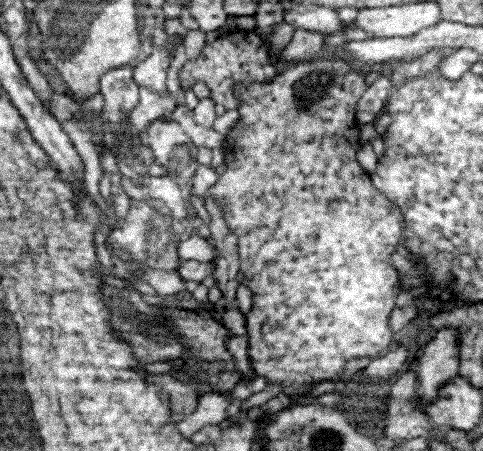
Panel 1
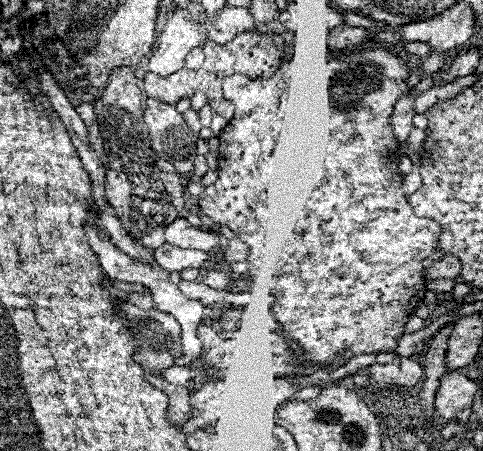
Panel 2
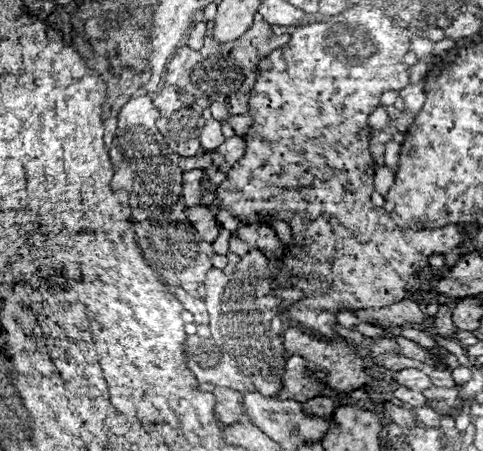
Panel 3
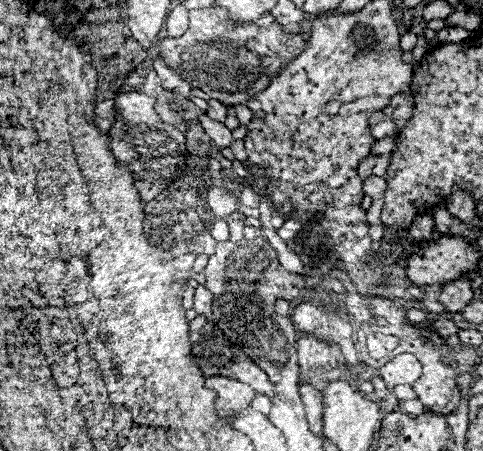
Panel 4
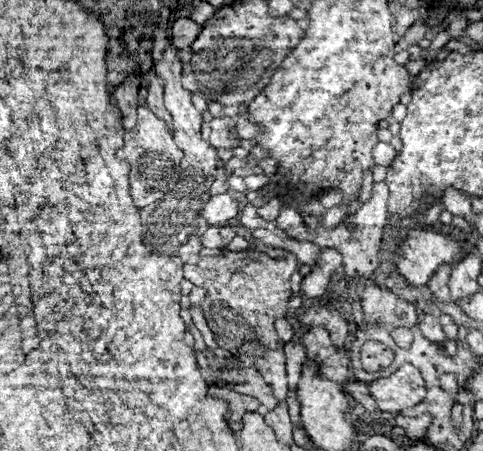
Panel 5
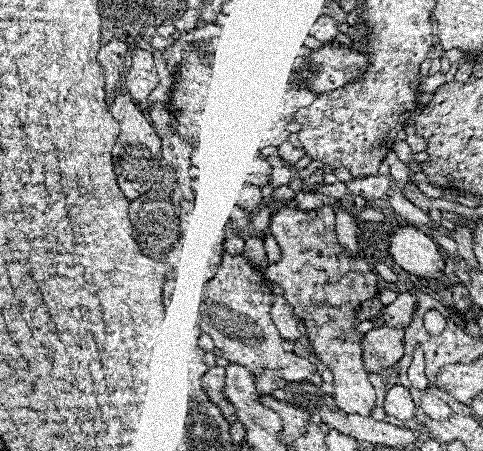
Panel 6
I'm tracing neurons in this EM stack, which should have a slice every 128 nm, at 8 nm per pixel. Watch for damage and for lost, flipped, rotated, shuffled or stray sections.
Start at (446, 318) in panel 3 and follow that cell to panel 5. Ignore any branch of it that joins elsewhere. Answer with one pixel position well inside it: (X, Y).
(440, 286)

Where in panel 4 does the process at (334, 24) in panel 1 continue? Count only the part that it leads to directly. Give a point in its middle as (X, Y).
(286, 14)

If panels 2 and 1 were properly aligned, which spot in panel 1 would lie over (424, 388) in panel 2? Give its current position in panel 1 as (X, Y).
(410, 393)

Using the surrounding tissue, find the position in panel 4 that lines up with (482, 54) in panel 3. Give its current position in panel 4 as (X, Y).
(472, 54)

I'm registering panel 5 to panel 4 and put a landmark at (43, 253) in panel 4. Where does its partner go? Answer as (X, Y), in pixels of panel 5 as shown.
(55, 236)

